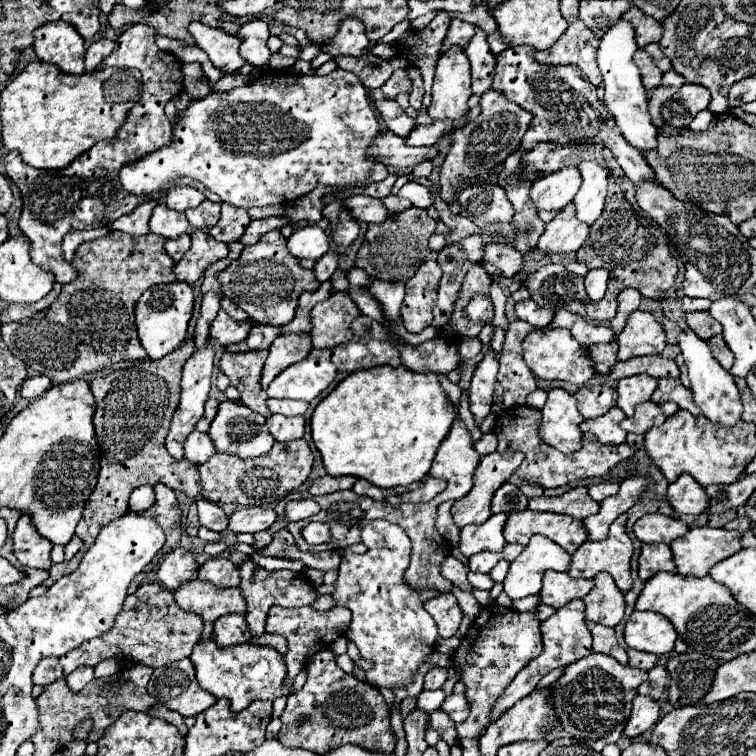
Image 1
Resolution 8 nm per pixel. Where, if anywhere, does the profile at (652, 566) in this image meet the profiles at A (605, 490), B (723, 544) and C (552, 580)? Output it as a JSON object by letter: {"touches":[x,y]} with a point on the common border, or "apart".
{"A":"apart","B":{"touches":[672,558]},"C":"apart"}

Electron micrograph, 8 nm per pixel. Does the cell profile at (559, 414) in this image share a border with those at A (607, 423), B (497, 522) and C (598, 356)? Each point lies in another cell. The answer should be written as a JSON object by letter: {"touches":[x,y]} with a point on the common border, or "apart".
{"A":{"touches":[579,428]},"B":"apart","C":"apart"}

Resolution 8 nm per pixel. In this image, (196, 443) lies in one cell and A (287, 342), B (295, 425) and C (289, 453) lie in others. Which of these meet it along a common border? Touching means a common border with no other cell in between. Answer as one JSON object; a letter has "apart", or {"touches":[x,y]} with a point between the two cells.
{"A":"apart","B":"apart","C":{"touches":[207,460]}}

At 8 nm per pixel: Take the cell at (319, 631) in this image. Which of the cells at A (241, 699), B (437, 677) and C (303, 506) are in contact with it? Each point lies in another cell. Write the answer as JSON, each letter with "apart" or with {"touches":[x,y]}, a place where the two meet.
{"A":{"touches":[286,672]},"B":"apart","C":"apart"}

